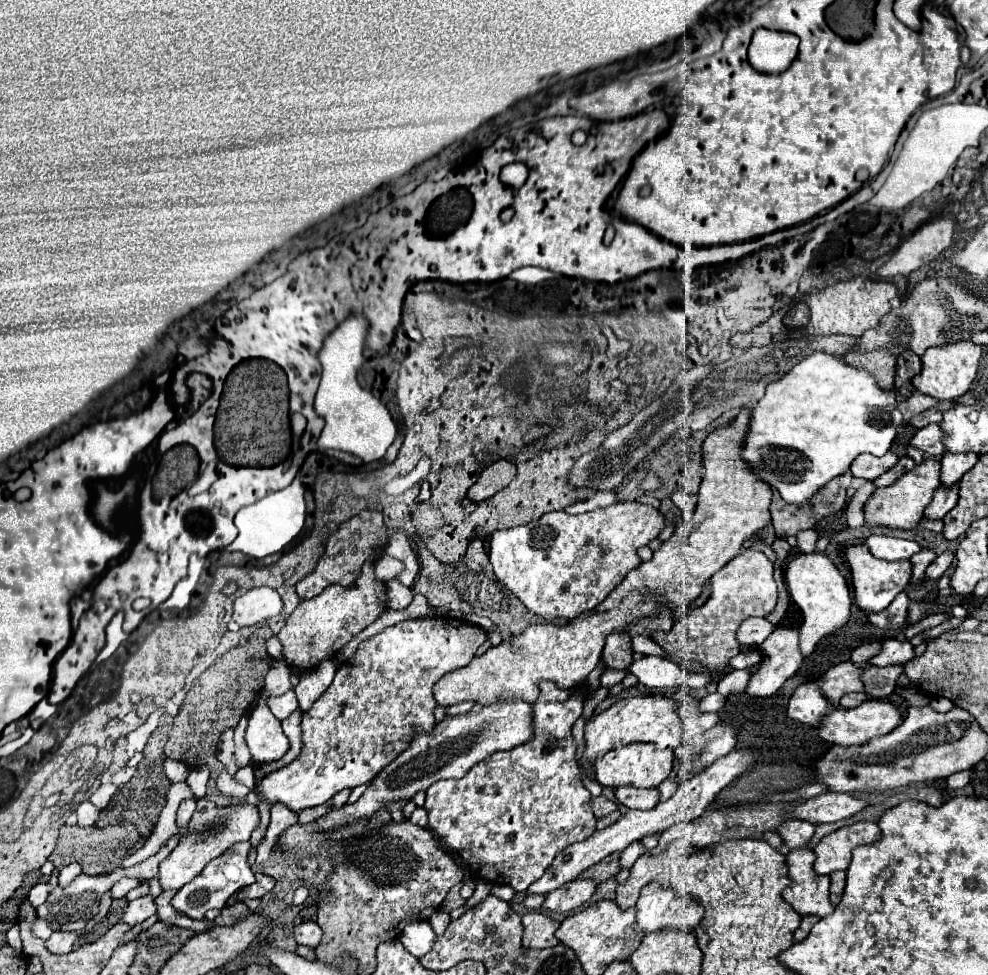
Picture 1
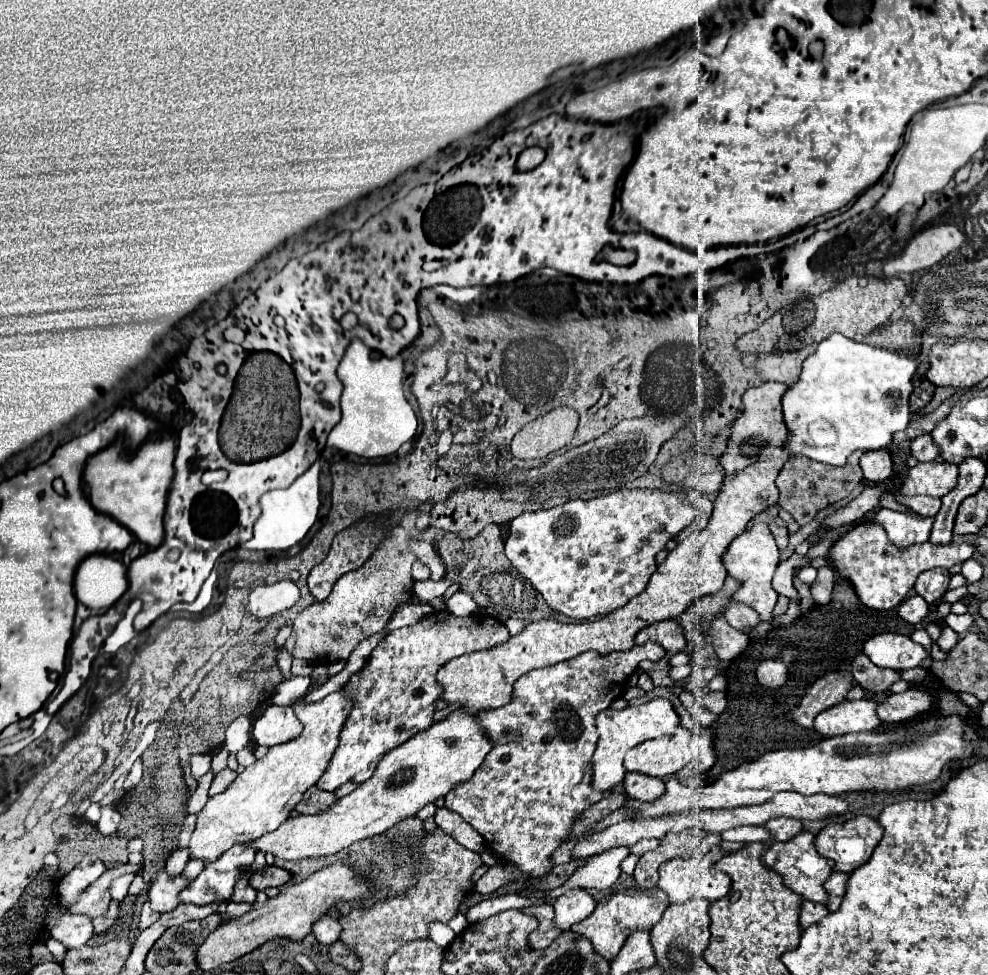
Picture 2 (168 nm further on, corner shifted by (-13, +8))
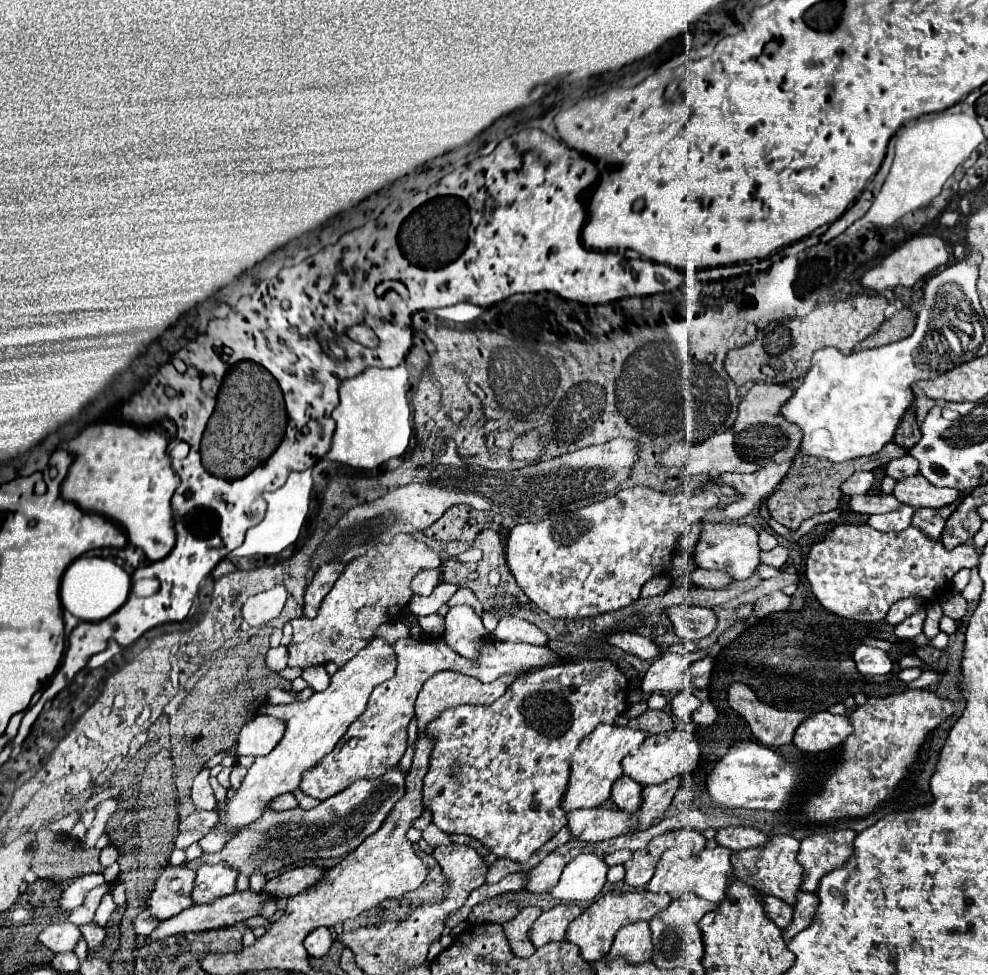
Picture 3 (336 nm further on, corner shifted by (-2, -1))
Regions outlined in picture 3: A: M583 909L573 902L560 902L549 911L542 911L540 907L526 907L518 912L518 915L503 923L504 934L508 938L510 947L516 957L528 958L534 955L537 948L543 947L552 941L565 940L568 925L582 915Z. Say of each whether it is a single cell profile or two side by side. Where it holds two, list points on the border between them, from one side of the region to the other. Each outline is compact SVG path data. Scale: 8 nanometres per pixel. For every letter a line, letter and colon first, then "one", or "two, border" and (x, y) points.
A: two, border (543, 911), (535, 919), (528, 933), (529, 940), (536, 948)

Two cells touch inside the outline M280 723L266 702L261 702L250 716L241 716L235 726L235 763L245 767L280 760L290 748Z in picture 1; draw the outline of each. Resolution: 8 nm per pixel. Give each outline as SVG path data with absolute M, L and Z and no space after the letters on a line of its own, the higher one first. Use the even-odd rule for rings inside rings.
M261 702L250 714L245 740L255 766L276 762L288 752L289 739L280 723L266 702Z
M243 715L239 718L238 725L235 726L235 763L239 764L239 767L245 767L249 764L253 764L252 756L249 748L247 747L245 740L245 730L249 722L249 716Z

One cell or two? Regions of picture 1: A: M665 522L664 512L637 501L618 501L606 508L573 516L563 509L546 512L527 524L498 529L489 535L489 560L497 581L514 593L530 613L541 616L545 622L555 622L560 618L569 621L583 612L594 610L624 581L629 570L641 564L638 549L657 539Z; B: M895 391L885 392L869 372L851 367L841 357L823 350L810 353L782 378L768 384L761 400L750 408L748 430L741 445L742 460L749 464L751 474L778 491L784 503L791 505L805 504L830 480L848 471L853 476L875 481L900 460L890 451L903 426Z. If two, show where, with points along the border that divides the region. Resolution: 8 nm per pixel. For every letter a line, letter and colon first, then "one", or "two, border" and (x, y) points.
A: one
B: two, border (889, 451), (878, 456), (867, 452), (861, 453), (851, 463), (850, 470)

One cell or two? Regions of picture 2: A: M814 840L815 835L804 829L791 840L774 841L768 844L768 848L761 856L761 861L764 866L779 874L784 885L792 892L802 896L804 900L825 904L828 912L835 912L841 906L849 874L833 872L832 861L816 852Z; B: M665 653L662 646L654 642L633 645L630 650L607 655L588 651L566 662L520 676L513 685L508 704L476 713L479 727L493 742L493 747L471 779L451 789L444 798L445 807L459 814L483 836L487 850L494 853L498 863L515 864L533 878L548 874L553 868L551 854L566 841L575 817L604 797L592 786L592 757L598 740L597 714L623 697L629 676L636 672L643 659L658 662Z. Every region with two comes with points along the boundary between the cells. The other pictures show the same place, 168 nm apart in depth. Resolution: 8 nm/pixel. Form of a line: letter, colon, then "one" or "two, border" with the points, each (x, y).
A: two, border (833, 872), (823, 882), (823, 888), (827, 896), (825, 903)
B: one

